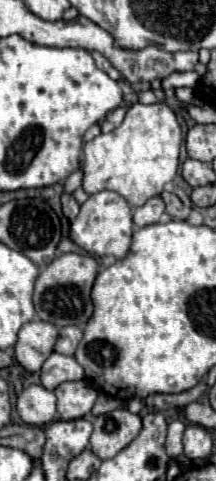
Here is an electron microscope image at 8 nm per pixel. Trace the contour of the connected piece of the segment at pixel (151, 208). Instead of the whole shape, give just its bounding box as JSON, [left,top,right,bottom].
[132,197,164,227]

